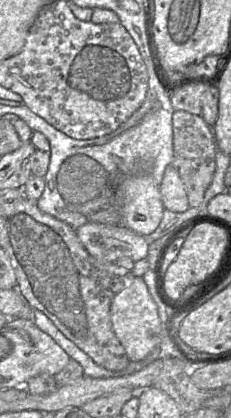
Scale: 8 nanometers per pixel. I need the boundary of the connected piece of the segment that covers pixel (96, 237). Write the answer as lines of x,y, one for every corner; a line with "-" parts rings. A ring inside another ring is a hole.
87,223
75,233
85,250
104,264
114,264
123,257
137,262
148,256
145,237
122,225

